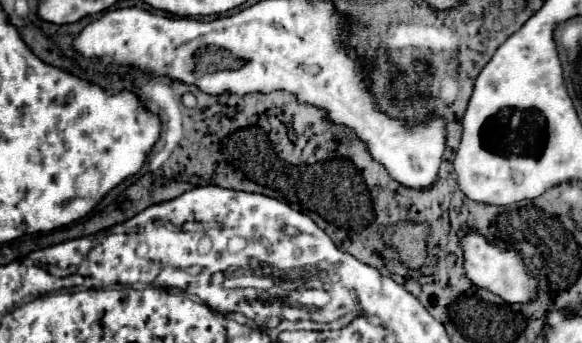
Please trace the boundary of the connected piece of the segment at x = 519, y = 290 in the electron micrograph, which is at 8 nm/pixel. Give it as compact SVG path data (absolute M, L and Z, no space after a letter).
M468 232L468 236L462 240L462 248L464 248L464 256L466 256L466 276L480 288L486 288L498 296L502 296L506 302L530 302L536 296L536 278L532 276L532 272L526 270L524 260L518 252L510 250L510 252L502 252L498 246L490 244L484 236L476 234L476 232Z

